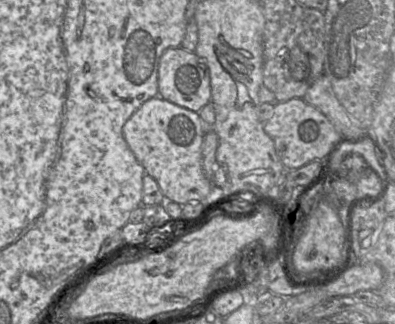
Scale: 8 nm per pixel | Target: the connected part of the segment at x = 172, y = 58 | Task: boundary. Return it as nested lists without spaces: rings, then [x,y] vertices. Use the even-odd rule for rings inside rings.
[[[173,47],[167,49],[159,63],[159,96],[176,105],[199,112],[211,101],[211,83],[207,64],[195,51]]]

